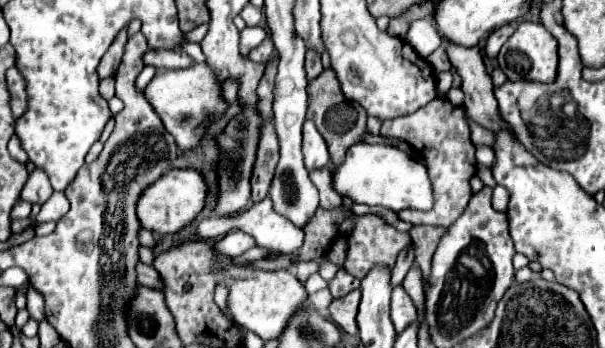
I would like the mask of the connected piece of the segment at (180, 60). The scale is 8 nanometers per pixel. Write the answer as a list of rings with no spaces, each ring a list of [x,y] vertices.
[[[148,50],[144,54],[144,62],[154,68],[188,68],[192,66],[192,58],[184,52],[168,52],[168,50]]]

